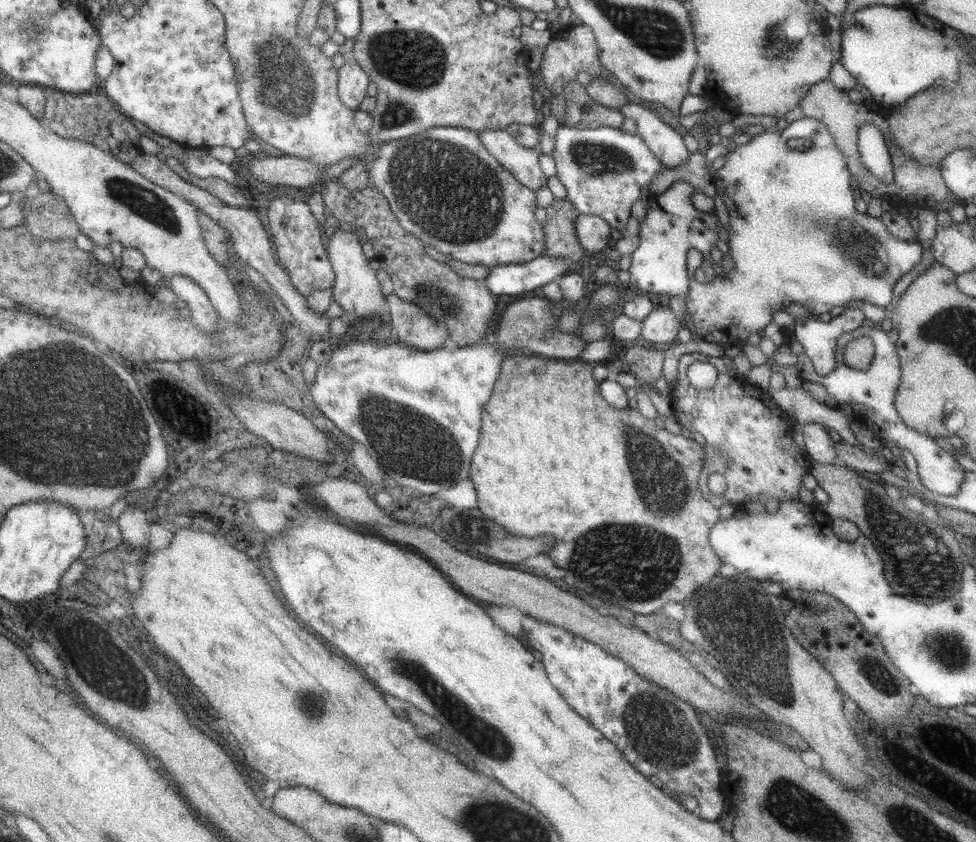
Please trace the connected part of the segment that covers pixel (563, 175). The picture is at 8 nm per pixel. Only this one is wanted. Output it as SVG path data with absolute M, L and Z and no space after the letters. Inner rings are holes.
M563 124L559 125L554 141L555 148L551 155L557 170L556 177L567 192L565 200L573 206L578 214L602 218L609 228L620 230L623 234L631 219L629 208L638 200L641 188L651 184L652 176L659 170L663 170L659 159L653 156L637 134L626 134L619 127L598 126L598 128L583 128L581 130Z

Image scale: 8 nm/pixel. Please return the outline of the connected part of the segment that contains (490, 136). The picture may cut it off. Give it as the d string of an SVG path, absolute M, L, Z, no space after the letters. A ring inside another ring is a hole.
M481 130L478 138L489 155L521 185L531 190L546 186L548 179L539 169L537 152L517 144L505 130Z

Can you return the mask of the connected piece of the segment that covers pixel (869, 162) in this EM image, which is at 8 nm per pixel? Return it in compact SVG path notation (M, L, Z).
M865 122L857 128L857 154L866 170L885 184L892 180L893 166L883 136L875 125Z

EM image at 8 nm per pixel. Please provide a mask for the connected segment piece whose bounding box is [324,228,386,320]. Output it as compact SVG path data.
M338 228L331 239L324 239L328 260L333 268L334 281L330 291L332 300L337 302L342 310L349 312L355 320L367 320L378 315L380 306L386 304L385 297L381 294L376 271L369 268L368 260L361 251L362 242L357 240L352 232L341 232Z

